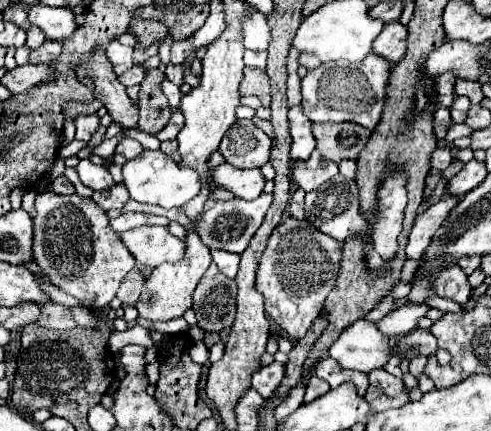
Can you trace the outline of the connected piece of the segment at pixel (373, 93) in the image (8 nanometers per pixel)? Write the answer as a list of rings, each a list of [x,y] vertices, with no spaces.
[[[369,53],[359,71],[339,71],[335,63],[323,63],[317,69],[311,69],[305,79],[301,79],[301,93],[303,93],[303,109],[305,115],[315,123],[341,123],[353,121],[363,125],[365,129],[373,131],[381,119],[385,99],[387,99],[387,85],[389,85],[389,69],[387,61],[375,53]]]

